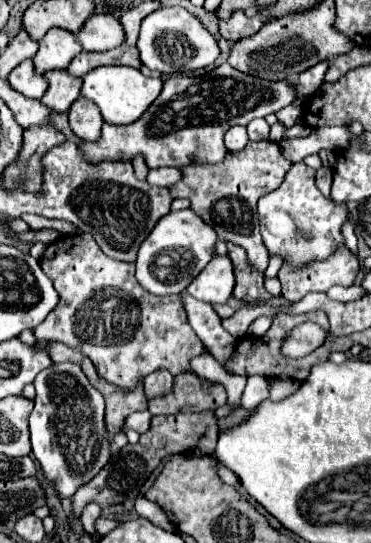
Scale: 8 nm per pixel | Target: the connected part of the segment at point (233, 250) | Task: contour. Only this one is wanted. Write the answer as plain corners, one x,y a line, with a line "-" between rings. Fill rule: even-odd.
228,244
228,256
234,262
234,272
236,272
234,296
246,304
268,302
272,294
266,292
264,288
264,272
258,272
246,260
246,250
236,244

